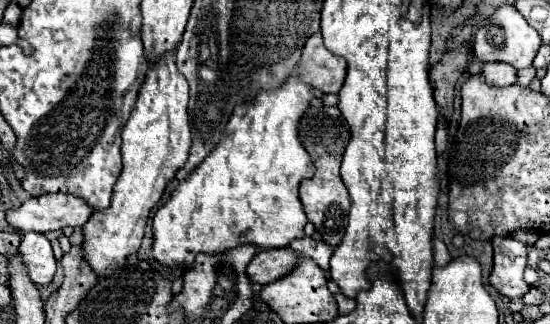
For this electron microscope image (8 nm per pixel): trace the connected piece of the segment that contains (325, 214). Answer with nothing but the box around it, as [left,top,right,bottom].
[300,106,350,246]

